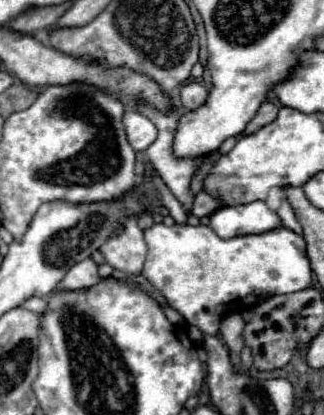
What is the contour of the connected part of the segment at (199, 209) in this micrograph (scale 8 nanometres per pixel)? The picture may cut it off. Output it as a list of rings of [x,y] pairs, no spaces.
[[[200,191],[198,195],[196,195],[196,199],[194,199],[194,207],[192,207],[192,215],[196,215],[196,217],[208,217],[208,215],[212,215],[216,209],[220,209],[222,207],[222,203],[220,203],[220,199],[216,197],[216,195],[212,195],[212,193],[208,193],[208,191]]]

